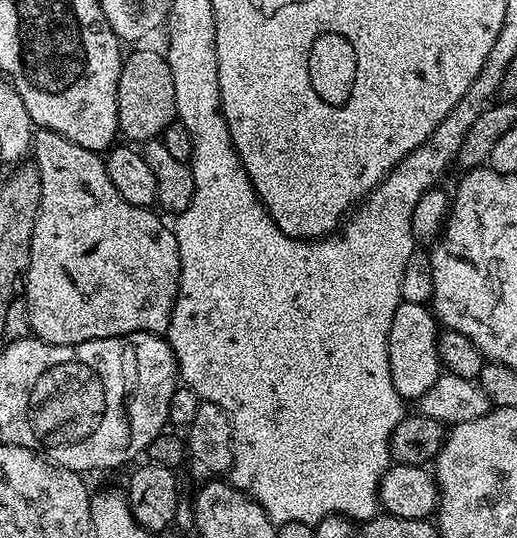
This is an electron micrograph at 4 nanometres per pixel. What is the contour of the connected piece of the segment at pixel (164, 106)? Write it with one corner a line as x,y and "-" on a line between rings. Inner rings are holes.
141,46
138,52
133,52
124,57
121,62
121,73
119,74
119,90
117,91
117,126
120,135
126,141
144,142
155,140
167,126
177,120
177,107
175,106
175,82
171,78
171,66
160,51
152,52
151,49

